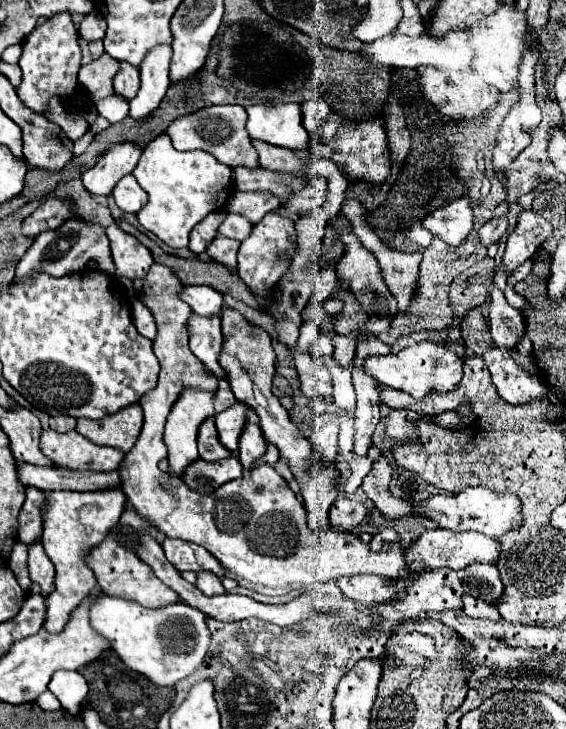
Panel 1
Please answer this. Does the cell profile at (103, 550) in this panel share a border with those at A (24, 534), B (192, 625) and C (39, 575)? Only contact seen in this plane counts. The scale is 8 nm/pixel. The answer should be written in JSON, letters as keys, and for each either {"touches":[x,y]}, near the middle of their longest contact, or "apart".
{"A":"apart","B":{"touches":[136,601]},"C":"apart"}

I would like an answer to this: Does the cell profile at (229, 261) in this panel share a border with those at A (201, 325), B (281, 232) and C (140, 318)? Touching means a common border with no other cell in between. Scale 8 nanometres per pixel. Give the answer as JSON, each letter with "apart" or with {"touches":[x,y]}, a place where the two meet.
{"A":"apart","B":{"touches":[236,256]},"C":"apart"}

